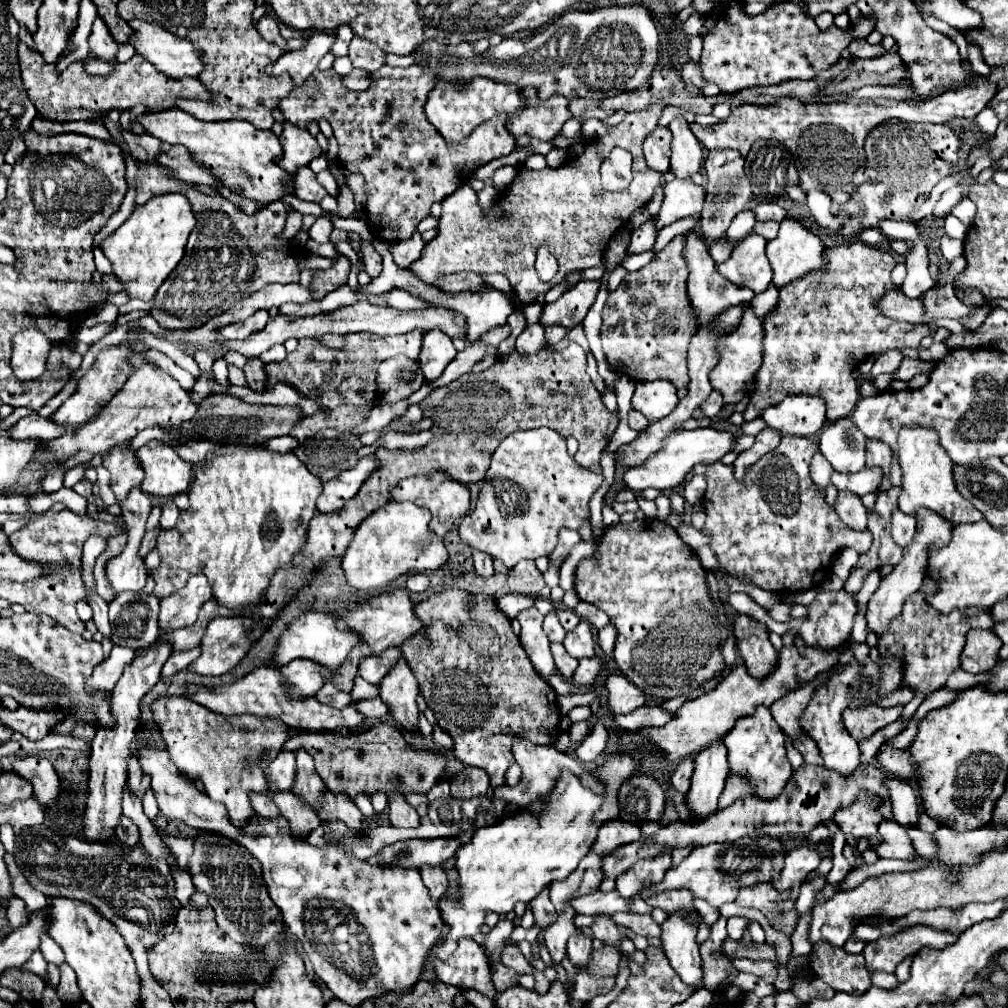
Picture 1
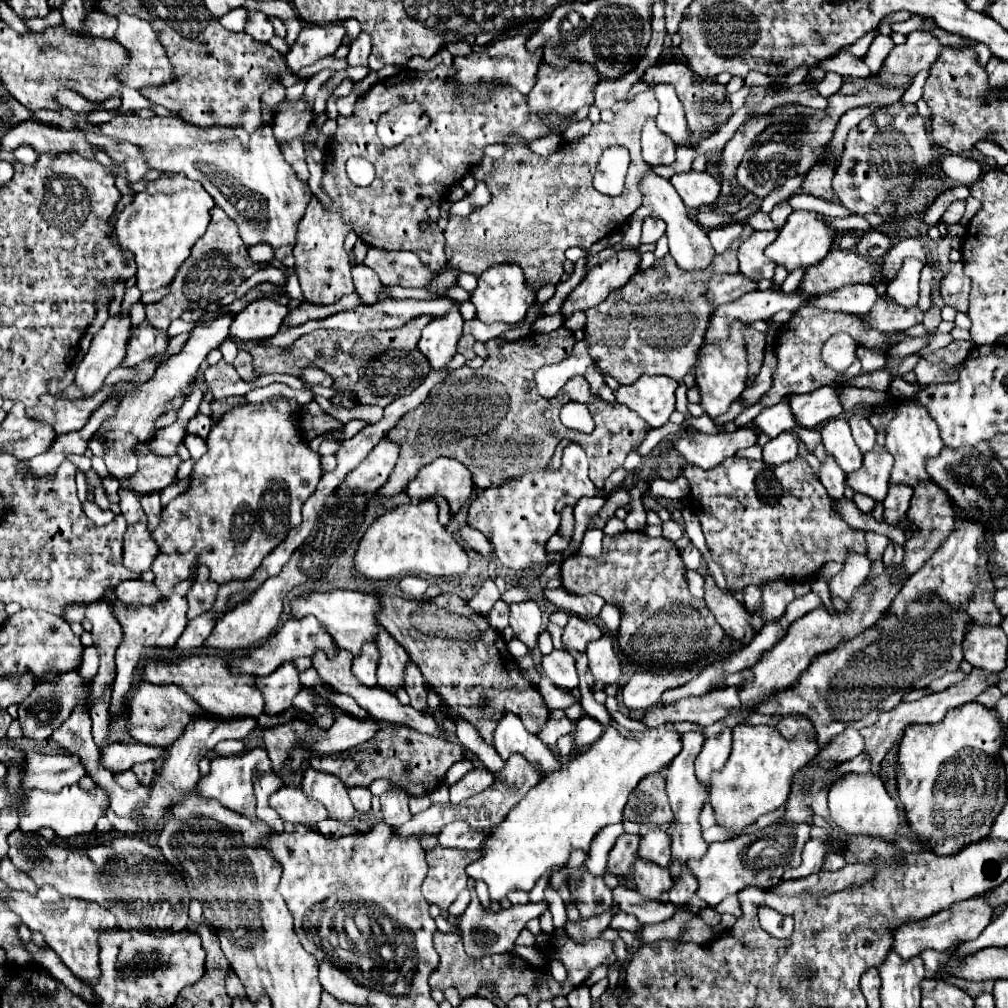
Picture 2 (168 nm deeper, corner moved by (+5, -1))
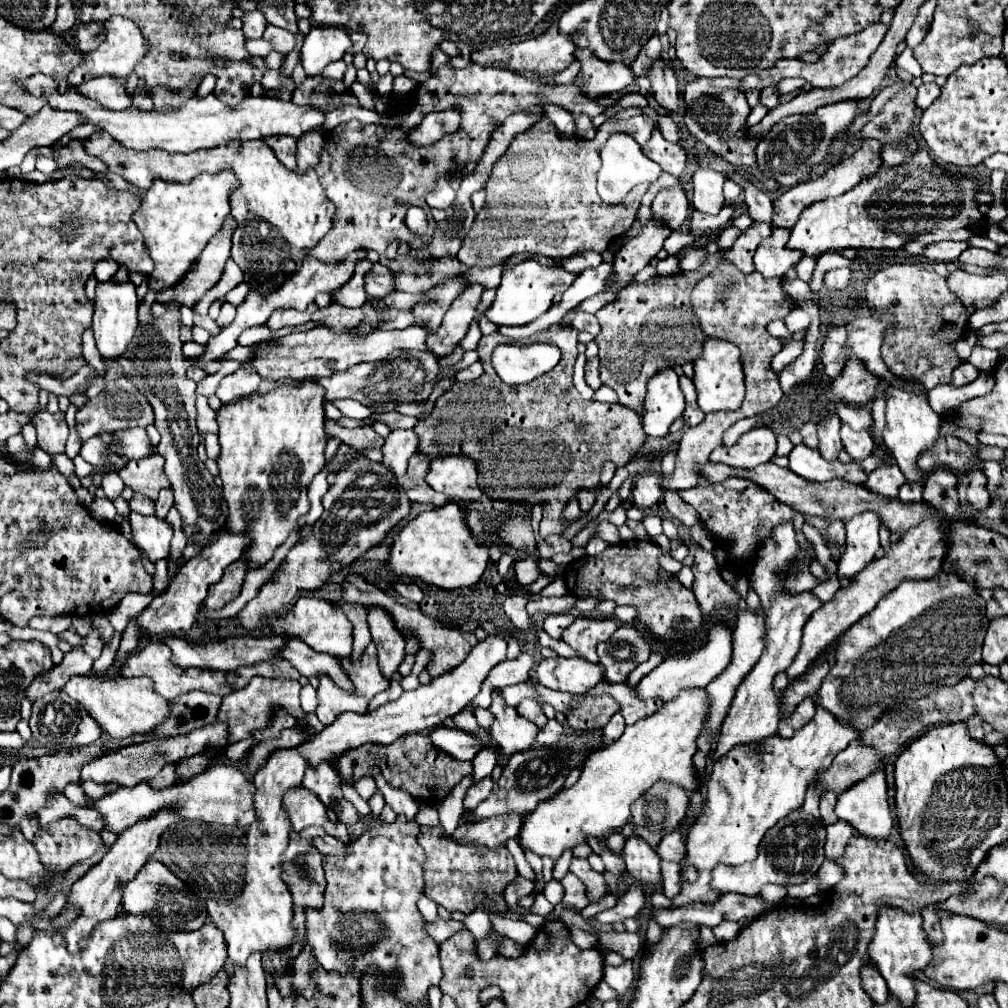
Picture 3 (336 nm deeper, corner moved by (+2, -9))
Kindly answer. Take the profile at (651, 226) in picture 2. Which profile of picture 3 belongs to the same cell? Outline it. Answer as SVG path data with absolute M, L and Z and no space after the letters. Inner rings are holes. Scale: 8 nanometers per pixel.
M680 183L676 187L662 189L652 203L652 213L674 231L678 231L684 219L688 217L688 209L690 209L690 201Z

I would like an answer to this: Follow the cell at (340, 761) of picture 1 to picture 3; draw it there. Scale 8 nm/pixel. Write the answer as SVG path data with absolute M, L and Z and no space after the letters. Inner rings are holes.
M412 733L412 735L402 735L390 745L362 745L356 747L354 751L348 751L338 759L338 773L348 781L354 783L360 777L368 777L372 765L378 765L382 769L384 779L388 781L390 787L394 789L404 789L408 791L414 799L422 799L426 805L438 805L444 801L444 797L466 777L472 773L472 763L468 761L458 761L450 759L444 751L438 751L432 743L430 737L424 733Z

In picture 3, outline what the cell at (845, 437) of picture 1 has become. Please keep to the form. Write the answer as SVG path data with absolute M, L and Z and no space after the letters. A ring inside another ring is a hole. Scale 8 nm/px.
M842 425L840 433L842 433L842 445L846 447L846 451L854 461L862 461L872 453L874 441L870 431L852 431L850 427Z

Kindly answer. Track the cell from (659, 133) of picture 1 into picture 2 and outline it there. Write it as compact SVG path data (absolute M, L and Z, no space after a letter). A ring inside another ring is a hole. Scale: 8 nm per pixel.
M649 119L641 131L641 151L649 165L669 165L675 161L675 145L663 135L655 121Z

